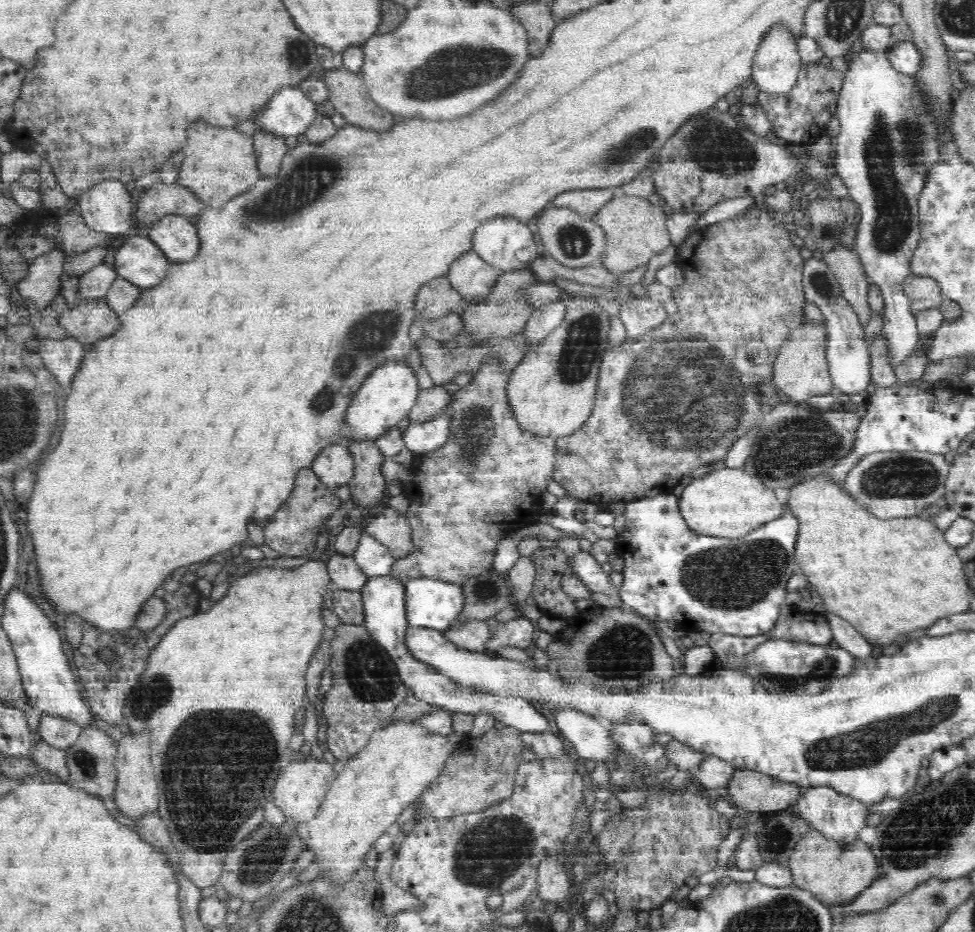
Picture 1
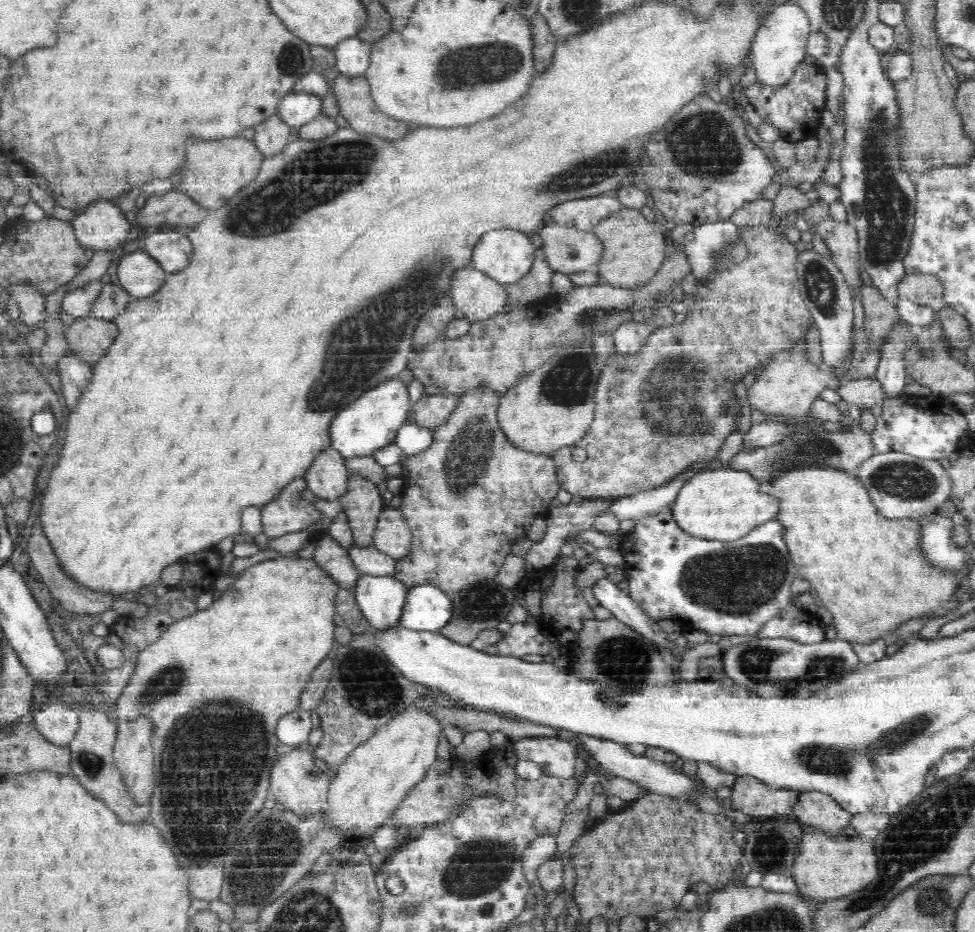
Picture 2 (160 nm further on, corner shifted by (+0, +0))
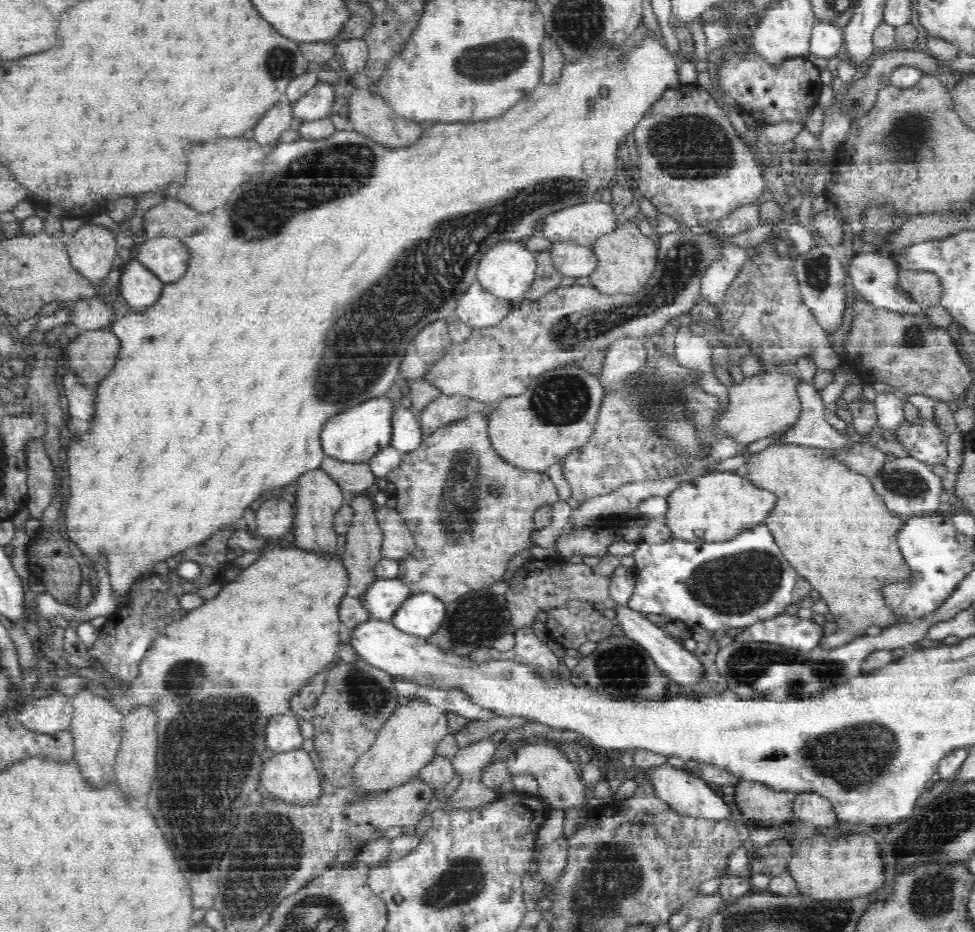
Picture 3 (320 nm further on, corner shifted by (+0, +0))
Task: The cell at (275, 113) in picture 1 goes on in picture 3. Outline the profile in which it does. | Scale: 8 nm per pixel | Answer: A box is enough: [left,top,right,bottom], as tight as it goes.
[292,82,334,121]

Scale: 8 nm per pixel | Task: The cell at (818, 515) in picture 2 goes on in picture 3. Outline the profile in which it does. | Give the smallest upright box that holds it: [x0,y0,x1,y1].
[741,442,914,648]

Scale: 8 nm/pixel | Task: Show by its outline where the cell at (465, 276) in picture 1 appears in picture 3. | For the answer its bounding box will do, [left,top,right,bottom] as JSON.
[454,280,514,328]

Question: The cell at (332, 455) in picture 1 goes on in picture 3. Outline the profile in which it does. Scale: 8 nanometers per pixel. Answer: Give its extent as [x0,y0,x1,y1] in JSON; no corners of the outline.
[294,469,347,555]

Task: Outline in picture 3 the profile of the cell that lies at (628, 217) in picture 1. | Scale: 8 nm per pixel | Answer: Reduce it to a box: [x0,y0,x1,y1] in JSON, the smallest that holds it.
[589,222,658,296]

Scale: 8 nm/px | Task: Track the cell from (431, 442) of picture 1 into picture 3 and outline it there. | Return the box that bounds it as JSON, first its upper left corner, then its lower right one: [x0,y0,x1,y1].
[391,404,425,453]

